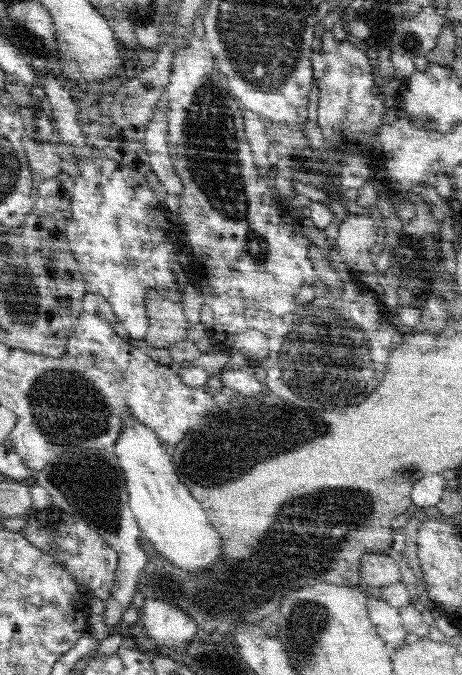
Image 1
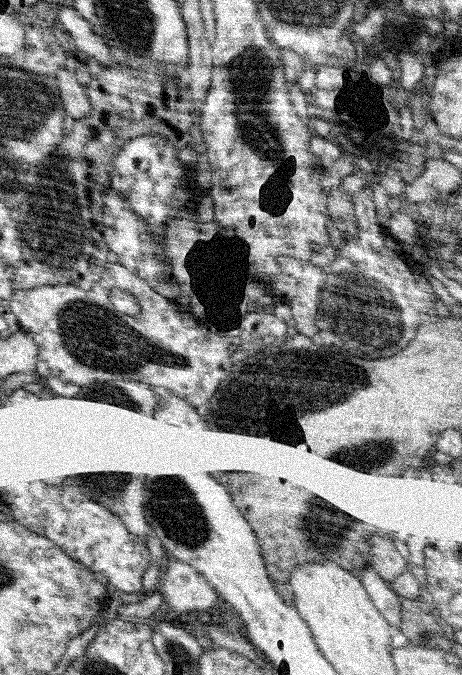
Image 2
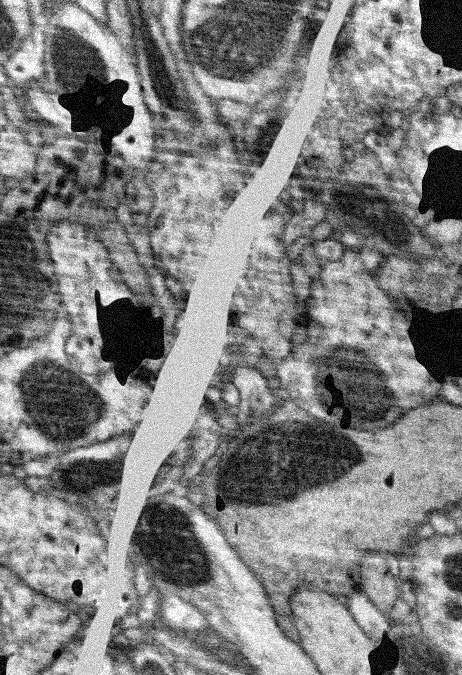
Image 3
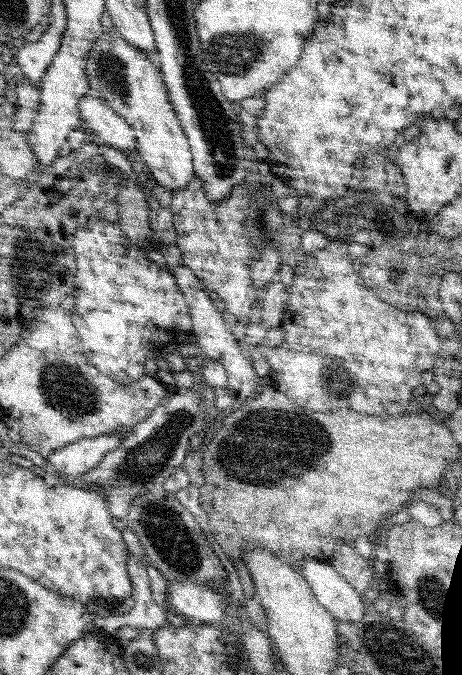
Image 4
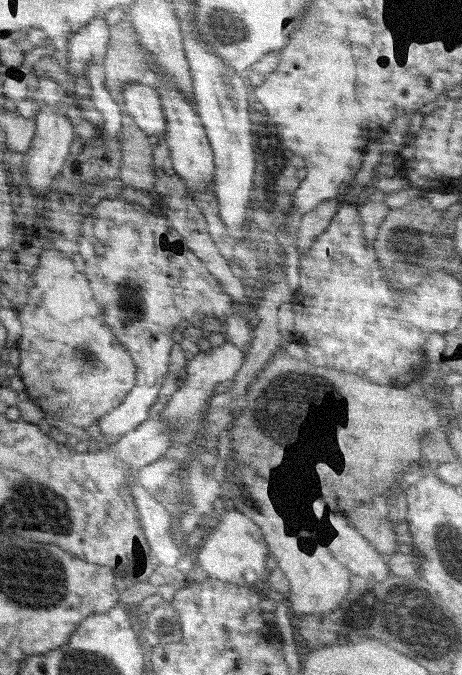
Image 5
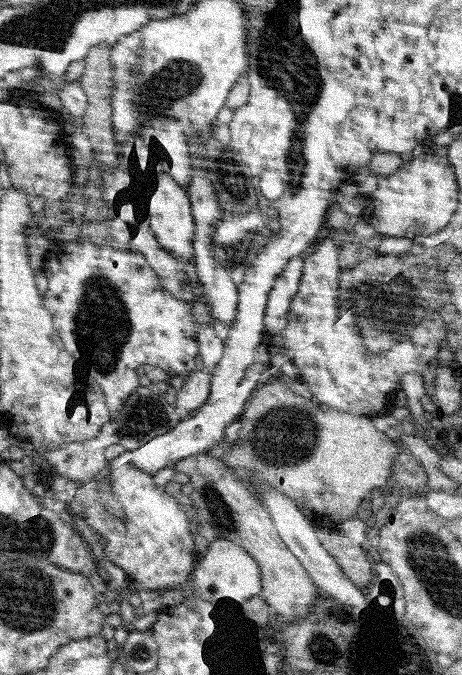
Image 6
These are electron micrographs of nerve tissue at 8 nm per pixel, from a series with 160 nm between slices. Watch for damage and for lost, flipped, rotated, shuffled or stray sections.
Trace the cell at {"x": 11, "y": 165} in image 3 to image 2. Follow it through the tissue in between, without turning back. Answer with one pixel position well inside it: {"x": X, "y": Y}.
{"x": 74, "y": 96}

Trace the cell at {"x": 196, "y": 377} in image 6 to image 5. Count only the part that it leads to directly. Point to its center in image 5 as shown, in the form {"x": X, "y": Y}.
{"x": 187, "y": 408}

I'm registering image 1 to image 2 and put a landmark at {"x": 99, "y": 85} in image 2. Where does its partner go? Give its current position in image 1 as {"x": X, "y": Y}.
{"x": 55, "y": 138}

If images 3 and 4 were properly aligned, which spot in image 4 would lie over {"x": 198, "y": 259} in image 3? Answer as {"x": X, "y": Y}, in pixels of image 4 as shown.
{"x": 224, "y": 260}

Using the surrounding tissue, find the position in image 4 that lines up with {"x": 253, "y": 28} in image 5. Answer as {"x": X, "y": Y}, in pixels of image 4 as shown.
{"x": 238, "y": 62}

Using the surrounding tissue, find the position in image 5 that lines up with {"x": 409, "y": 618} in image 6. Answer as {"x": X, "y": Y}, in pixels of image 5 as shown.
{"x": 426, "y": 586}

